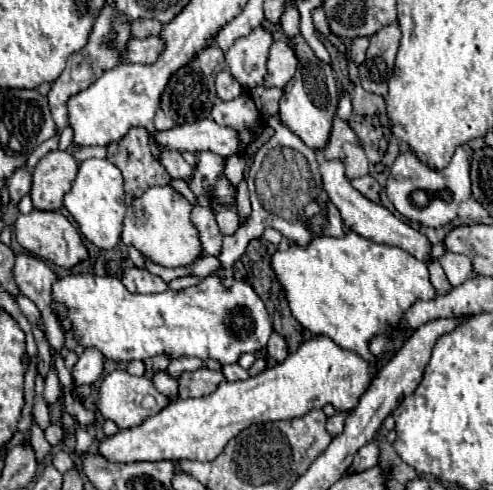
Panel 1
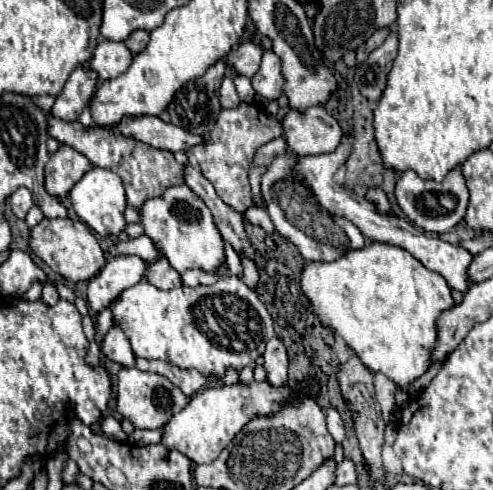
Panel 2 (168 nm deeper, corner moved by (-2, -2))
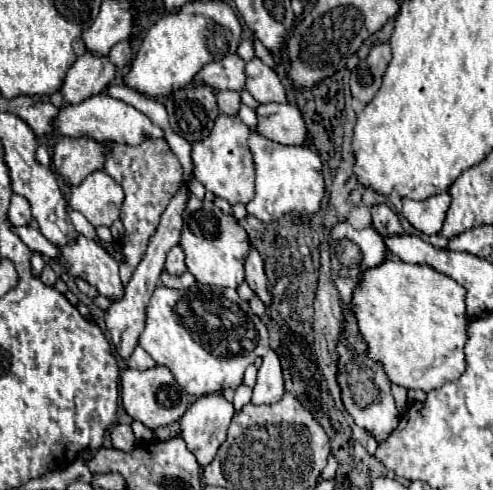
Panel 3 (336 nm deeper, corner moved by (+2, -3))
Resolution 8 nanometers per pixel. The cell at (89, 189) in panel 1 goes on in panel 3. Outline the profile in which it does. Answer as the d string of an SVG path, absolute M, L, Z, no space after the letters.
M104 170L88 174L82 184L72 188L70 206L84 214L84 218L94 226L112 226L120 216L120 206L124 202L122 186L110 178Z

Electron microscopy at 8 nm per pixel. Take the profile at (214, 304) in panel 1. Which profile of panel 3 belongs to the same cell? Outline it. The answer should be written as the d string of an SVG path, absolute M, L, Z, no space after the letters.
M198 282L186 290L166 286L158 286L154 290L146 308L146 328L140 334L140 346L154 358L156 364L168 366L176 382L192 396L222 392L228 386L238 388L246 366L270 350L266 324L250 310L248 302L242 300L234 288L206 286Z

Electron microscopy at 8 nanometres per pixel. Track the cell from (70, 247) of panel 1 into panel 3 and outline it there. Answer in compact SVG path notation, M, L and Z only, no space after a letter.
M78 234L74 244L68 242L58 250L58 264L68 272L68 276L86 280L88 284L96 286L102 296L108 296L112 300L122 298L124 288L118 278L118 262L98 242Z

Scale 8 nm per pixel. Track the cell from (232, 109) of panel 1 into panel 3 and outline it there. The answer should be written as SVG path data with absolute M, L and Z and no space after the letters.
M220 114L216 118L216 124L214 124L210 136L192 144L192 164L198 166L198 168L194 168L196 180L202 182L207 191L228 200L230 204L246 205L246 202L250 202L254 198L254 182L252 182L254 160L252 160L252 152L248 148L248 138L252 132L254 132L254 128L248 128L238 116Z

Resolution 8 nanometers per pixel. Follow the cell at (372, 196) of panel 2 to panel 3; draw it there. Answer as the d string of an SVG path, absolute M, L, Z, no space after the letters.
M374 204L370 208L372 212L372 222L374 228L382 234L382 236L392 236L392 234L402 234L402 226L398 222L398 216L386 206L386 204Z

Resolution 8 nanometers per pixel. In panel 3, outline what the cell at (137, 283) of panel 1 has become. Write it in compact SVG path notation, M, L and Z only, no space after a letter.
M174 246L174 252L168 252L166 264L164 264L164 272L168 272L170 276L180 276L180 274L186 272L184 256L182 256L182 250L178 246Z

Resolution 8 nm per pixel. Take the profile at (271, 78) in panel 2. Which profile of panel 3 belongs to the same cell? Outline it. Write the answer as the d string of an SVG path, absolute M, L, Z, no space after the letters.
M252 58L246 64L246 90L260 102L260 104L270 104L270 102L286 102L284 86L276 72L272 72L262 60Z

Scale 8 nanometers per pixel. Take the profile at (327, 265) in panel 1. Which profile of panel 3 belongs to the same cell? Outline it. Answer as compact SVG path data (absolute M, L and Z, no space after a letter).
M388 256L382 264L374 266L374 268L368 268L364 272L360 272L360 278L358 278L358 284L352 292L352 300L350 300L350 306L348 310L356 316L358 320L358 332L362 336L362 340L366 342L366 354L372 362L380 362L384 366L384 372L388 376L388 380L392 384L398 384L398 386L404 386L404 388L420 388L424 392L430 392L434 388L440 388L444 382L454 382L458 380L458 376L464 372L466 368L466 360L464 360L464 342L466 342L466 326L468 326L468 320L466 320L466 306L464 306L464 294L466 290L462 286L458 286L450 276L446 274L440 274L436 272L434 268L430 268L428 264L408 264L408 262L402 262L400 258L394 258L394 256Z

